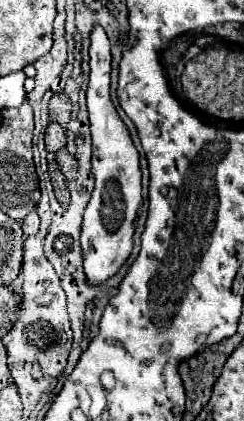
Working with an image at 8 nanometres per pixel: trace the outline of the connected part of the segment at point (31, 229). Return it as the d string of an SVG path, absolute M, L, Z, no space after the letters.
M31 210L31 212L27 214L27 218L23 220L23 234L25 234L25 236L31 236L31 234L35 234L35 232L39 232L39 216L37 216L35 210Z

